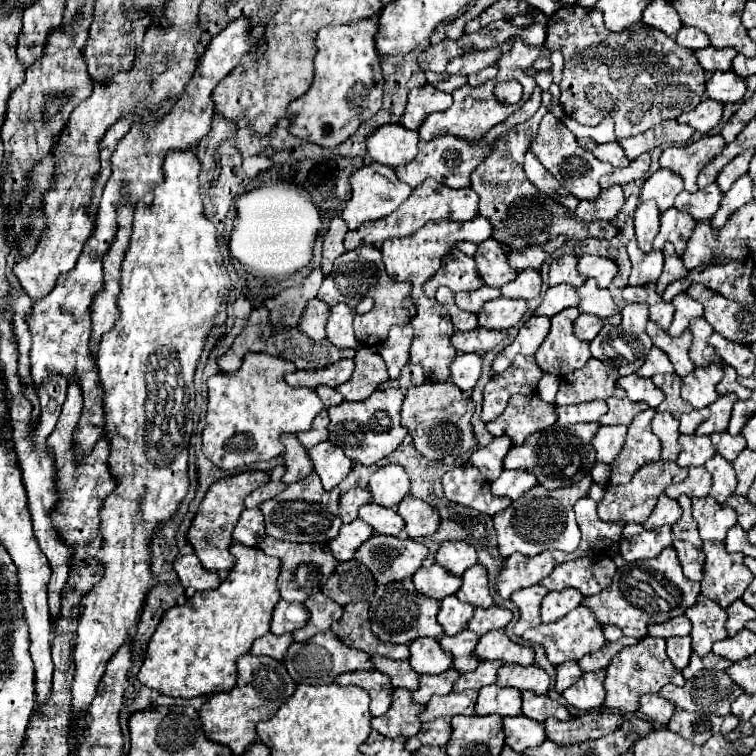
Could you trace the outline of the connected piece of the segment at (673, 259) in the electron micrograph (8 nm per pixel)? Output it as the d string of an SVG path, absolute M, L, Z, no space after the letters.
M666 243L666 247L664 247L664 271L662 271L662 275L660 275L660 279L656 281L656 291L658 291L658 295L662 295L662 291L670 285L670 283L674 283L674 281L678 281L678 279L684 279L686 275L688 275L688 271L684 269L684 265L682 265L682 259L678 259L678 255L676 255L676 251L674 251L674 247L670 245L670 243Z

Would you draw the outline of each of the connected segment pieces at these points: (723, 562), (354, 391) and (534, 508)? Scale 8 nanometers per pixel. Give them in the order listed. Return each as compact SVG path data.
M706 541L702 551L706 555L702 595L726 609L742 597L754 575L744 567L744 557L740 553L728 553L724 543Z
M360 347L356 351L354 363L354 375L344 385L338 385L336 391L340 391L346 401L364 401L372 391L378 389L380 383L388 381L386 365L382 357L372 353L368 347Z
M584 477L580 483L564 489L544 489L542 485L534 485L528 493L520 499L512 501L512 505L494 515L494 529L498 537L498 549L502 559L522 553L524 557L534 557L546 549L560 549L560 551L574 551L580 543L580 529L574 519L574 503L588 495L592 485L590 477Z

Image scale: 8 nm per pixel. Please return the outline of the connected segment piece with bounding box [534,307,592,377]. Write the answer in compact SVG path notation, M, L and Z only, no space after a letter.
M572 307L560 311L550 319L550 333L534 355L538 367L544 373L554 373L562 377L570 371L582 369L584 363L592 357L588 343L580 341L572 329L578 315L578 309Z

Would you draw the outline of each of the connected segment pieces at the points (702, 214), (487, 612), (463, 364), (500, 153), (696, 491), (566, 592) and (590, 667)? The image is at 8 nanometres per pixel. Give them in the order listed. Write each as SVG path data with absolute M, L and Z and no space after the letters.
M716 183L704 187L704 189L698 189L696 193L688 193L688 191L682 191L678 197L676 197L676 203L674 207L678 211L686 211L688 215L694 217L694 221L710 221L720 205L720 189Z
M492 605L488 609L476 609L474 617L468 623L468 629L474 631L478 637L492 629L504 629L512 619L512 611L502 609L498 605Z
M456 355L456 359L450 365L450 379L462 391L470 391L480 379L480 367L482 367L480 355Z
M542 105L534 117L530 117L526 123L520 123L512 127L508 133L500 135L488 153L488 159L484 159L474 171L472 171L472 189L480 197L480 215L490 219L494 233L492 237L508 249L520 249L524 245L532 243L546 243L546 239L566 235L574 239L588 239L588 237L600 237L610 239L614 237L614 227L610 223L582 223L576 221L568 211L562 211L558 203L552 203L550 197L538 195L532 183L526 179L522 161L524 153L528 151L528 145L532 137L538 131L538 123L548 113L548 109Z
M690 467L688 477L678 483L678 485L670 485L666 489L666 495L670 495L670 499L678 499L680 495L688 495L690 499L702 499L708 495L712 487L712 477L704 467Z
M562 589L562 591L550 591L544 597L540 617L542 623L554 623L568 615L572 609L576 609L582 603L582 595L578 589Z
M622 637L622 639L614 641L614 643L606 643L600 651L582 657L582 659L578 661L578 665L582 667L584 673L588 673L588 671L598 671L598 669L606 669L608 663L610 663L610 659L612 659L612 655L614 655L616 651L620 651L622 647L632 645L632 643L636 643L636 639L630 639L630 637Z

